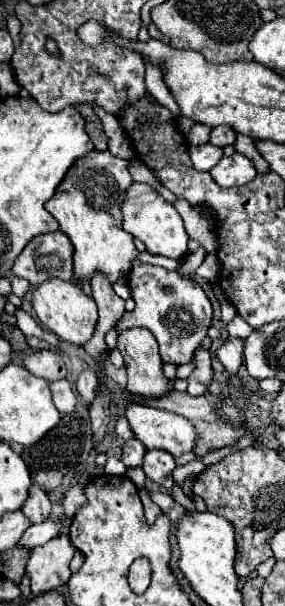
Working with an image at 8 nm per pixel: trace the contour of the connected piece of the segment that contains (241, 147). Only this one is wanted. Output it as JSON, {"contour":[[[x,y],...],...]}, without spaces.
{"contour":[[[238,135],[238,137],[236,137],[236,143],[234,143],[234,149],[236,149],[238,153],[246,155],[246,157],[254,163],[254,167],[256,167],[258,173],[268,173],[268,163],[264,163],[262,155],[256,151],[256,145],[254,145],[254,141],[252,141],[250,137]]]}

